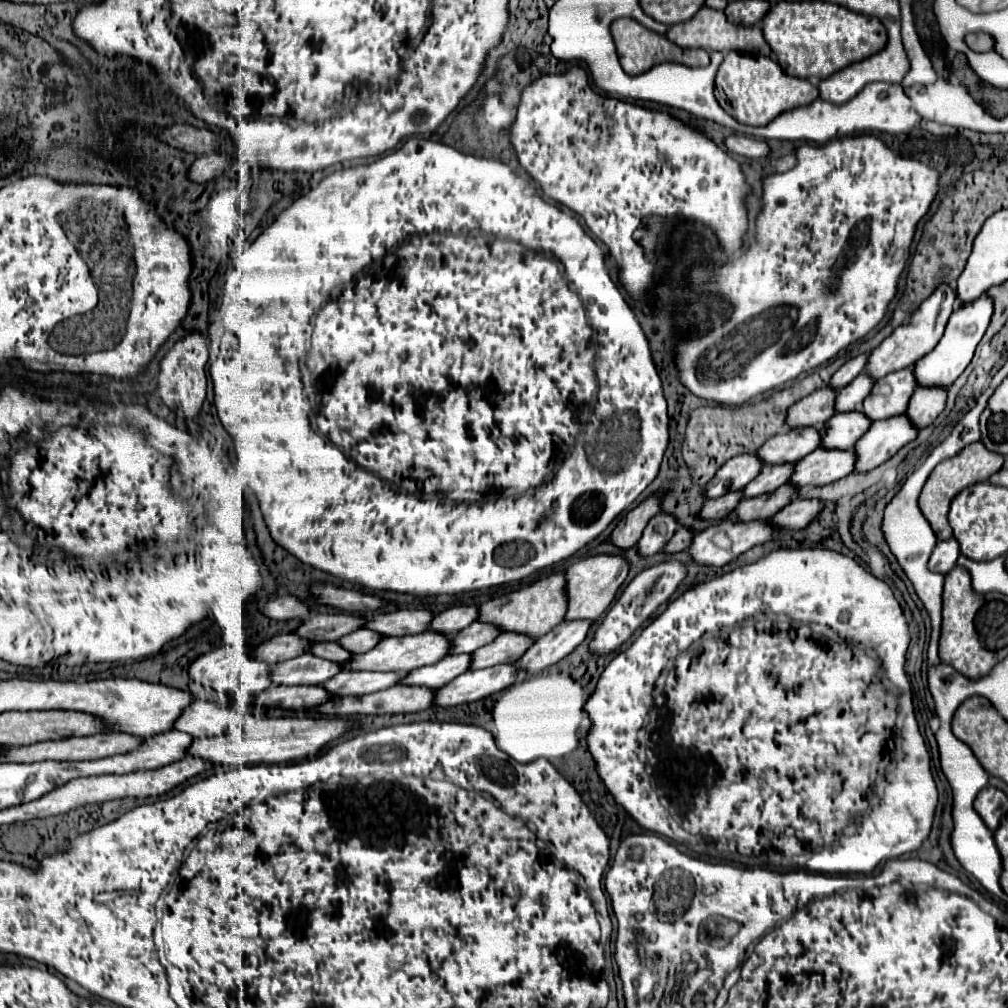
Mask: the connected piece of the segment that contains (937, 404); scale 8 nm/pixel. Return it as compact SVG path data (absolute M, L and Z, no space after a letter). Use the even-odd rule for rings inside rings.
M917 387L917 391L913 393L909 401L907 415L915 423L915 427L923 429L937 419L937 415L945 409L945 403L947 403L947 389Z

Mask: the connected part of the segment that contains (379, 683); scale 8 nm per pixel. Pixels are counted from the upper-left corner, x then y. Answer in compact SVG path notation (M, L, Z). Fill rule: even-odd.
M343 669L337 677L323 683L327 691L337 697L345 695L367 695L373 691L389 689L401 681L399 673L383 673L383 671L353 671Z

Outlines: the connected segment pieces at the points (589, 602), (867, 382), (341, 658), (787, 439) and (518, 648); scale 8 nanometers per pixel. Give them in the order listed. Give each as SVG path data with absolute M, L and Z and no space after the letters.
M599 553L575 561L573 565L567 567L565 575L567 575L567 597L569 597L569 609L565 619L599 619L615 599L619 587L625 583L629 575L629 561L623 555Z
M863 371L861 375L857 375L849 385L845 385L843 389L839 389L837 395L837 411L853 411L853 409L861 409L861 401L865 401L865 397L869 395L869 389L873 387L873 377L869 377L867 371Z
M331 641L331 643L315 643L315 645L309 649L309 653L317 655L317 657L321 657L321 659L329 659L329 661L341 663L341 665L345 665L347 661L353 659L353 655L351 655L347 649L343 649L337 641Z
M809 425L805 429L787 429L785 433L777 433L757 451L757 455L763 459L763 463L797 463L819 445L821 433Z
M501 633L493 643L473 653L471 669L483 669L483 667L499 665L499 663L517 661L533 643L535 641L529 641L529 637L521 637L521 633Z

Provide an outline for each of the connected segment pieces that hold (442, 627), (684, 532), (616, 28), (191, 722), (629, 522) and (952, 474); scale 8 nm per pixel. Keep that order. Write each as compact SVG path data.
M457 605L437 613L431 623L431 629L453 635L471 625L473 621L477 621L477 605Z
M683 525L675 531L675 535L671 537L671 541L665 545L665 553L677 553L683 549L689 549L693 541L693 529L685 529Z
M621 17L617 21L613 21L611 25L611 35L613 35L613 41L615 41L615 47L617 47L617 55L619 55L619 61L621 61L621 67L629 73L629 75L639 75L639 73L645 73L649 71L655 63L663 63L663 61L675 61L675 63L683 63L683 65L689 65L689 67L705 67L709 65L709 53L705 49L683 49L675 43L671 43L665 35L659 35L659 33L649 33L645 27L641 27L637 21L633 19L627 19L627 17Z
M197 699L177 719L175 729L185 731L193 737L225 735L227 725L229 725L229 715L231 715L231 711L227 711L227 709L229 707L221 707L219 703Z
M655 493L647 495L635 509L627 511L627 515L623 519L619 519L619 523L615 525L615 529L611 533L611 541L621 549L633 547L639 541L647 521L653 515L657 515L659 509L661 509L661 501L657 501L657 495Z
M981 441L967 445L965 449L961 449L961 453L957 453L957 457L951 457L949 461L941 461L941 465L937 465L937 469L933 469L933 473L929 475L921 497L919 497L919 509L925 515L925 519L929 521L929 525L933 527L933 531L937 533L937 539L949 539L951 527L947 523L947 513L949 513L949 505L953 501L953 497L979 481L989 479L993 473L997 473L1003 467L1003 457L999 453L989 453L989 449L985 449L985 445L981 445Z

